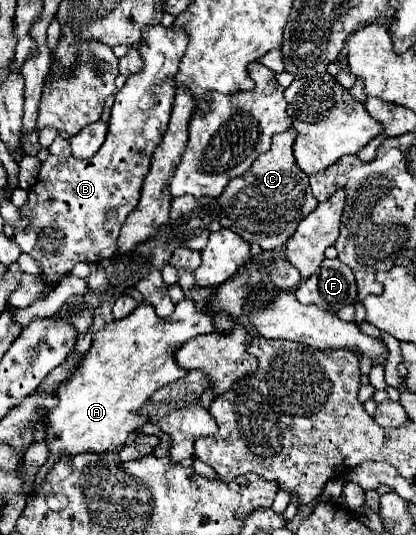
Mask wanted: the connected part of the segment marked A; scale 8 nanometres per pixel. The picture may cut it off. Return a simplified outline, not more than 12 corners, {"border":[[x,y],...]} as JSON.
{"border":[[248,260],[160,318],[142,302],[58,386],[48,448],[108,452],[188,374],[176,350],[268,294]]}

